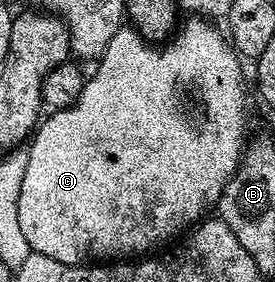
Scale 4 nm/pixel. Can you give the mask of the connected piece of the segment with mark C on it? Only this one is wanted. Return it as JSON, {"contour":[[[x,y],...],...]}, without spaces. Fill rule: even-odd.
{"contour":[[[192,16],[188,19],[190,20],[185,19],[162,45],[146,41],[133,28],[118,30],[116,36],[108,40],[108,48],[102,57],[97,59],[95,66],[98,67],[95,68],[94,75],[91,73],[87,77],[76,104],[72,104],[66,110],[53,111],[49,115],[51,118],[47,117],[35,129],[28,146],[28,172],[24,172],[24,184],[20,184],[20,228],[33,253],[52,256],[52,260],[60,260],[60,264],[73,266],[81,266],[91,260],[134,260],[154,252],[161,242],[168,241],[177,230],[185,231],[193,227],[196,220],[205,215],[202,213],[217,203],[228,180],[238,171],[242,152],[246,149],[250,98],[246,95],[246,78],[242,75],[243,61],[230,45],[229,39],[223,33],[221,35],[212,26],[214,24],[203,17]],[[186,86],[198,90],[198,102],[202,105],[202,111],[195,118],[186,111]]]}

